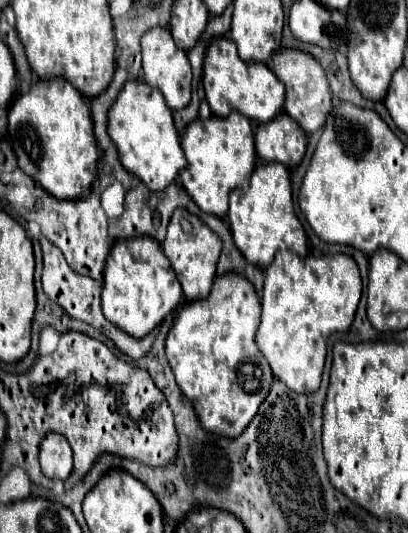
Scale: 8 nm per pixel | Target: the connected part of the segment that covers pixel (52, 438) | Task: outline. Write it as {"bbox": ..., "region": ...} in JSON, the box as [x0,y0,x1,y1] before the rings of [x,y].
{"bbox":[39,433,73,479],"region":[[[49,433],[39,447],[39,463],[45,477],[67,479],[73,469],[73,453],[69,441],[59,433]]]}

